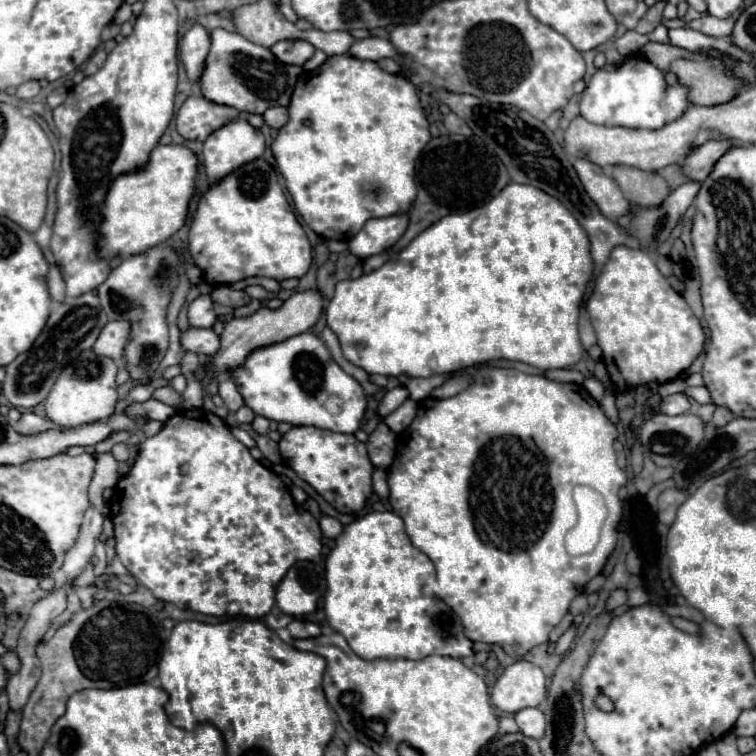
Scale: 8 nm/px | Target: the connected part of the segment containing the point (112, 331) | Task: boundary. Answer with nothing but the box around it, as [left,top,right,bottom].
[93,322,127,360]

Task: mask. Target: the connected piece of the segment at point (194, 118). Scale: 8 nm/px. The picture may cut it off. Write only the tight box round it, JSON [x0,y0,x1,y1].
[177,94,239,140]

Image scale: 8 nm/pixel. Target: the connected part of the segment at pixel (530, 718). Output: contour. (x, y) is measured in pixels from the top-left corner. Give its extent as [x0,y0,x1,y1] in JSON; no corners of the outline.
[515,708,545,740]

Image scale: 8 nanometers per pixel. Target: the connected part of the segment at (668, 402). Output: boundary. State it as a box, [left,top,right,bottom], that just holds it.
[659,394,689,416]

